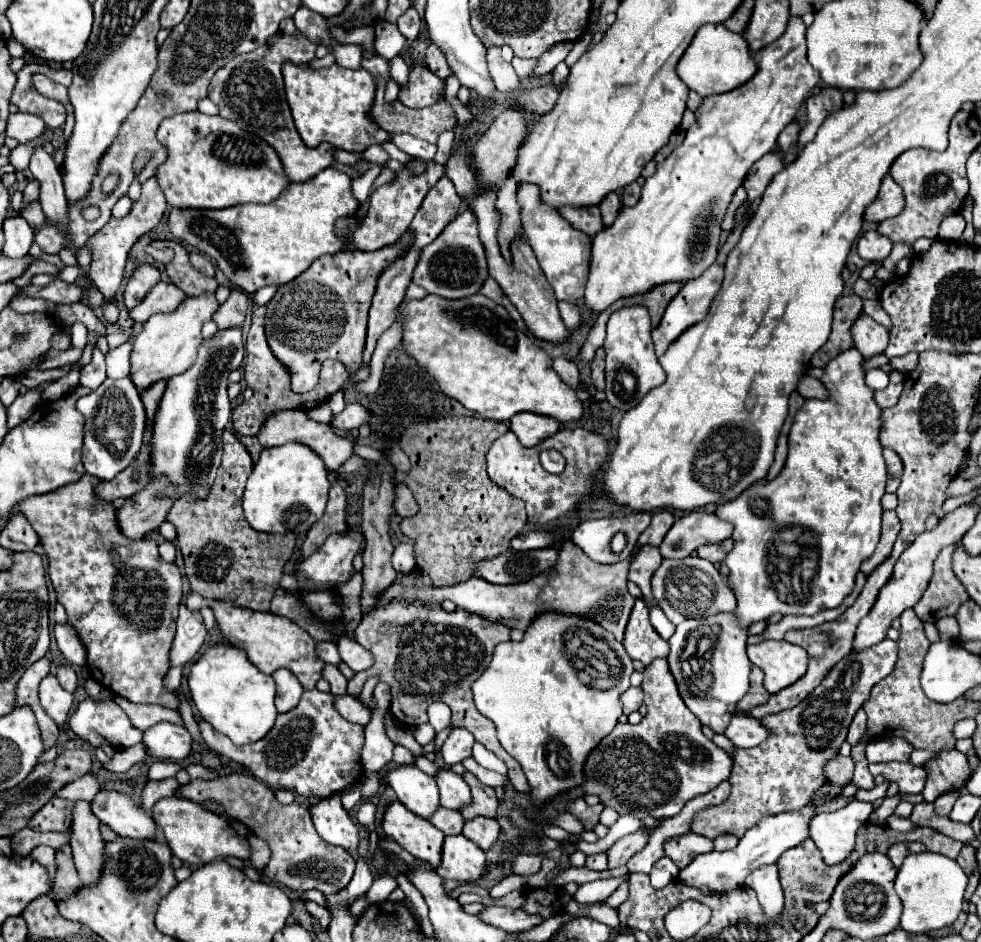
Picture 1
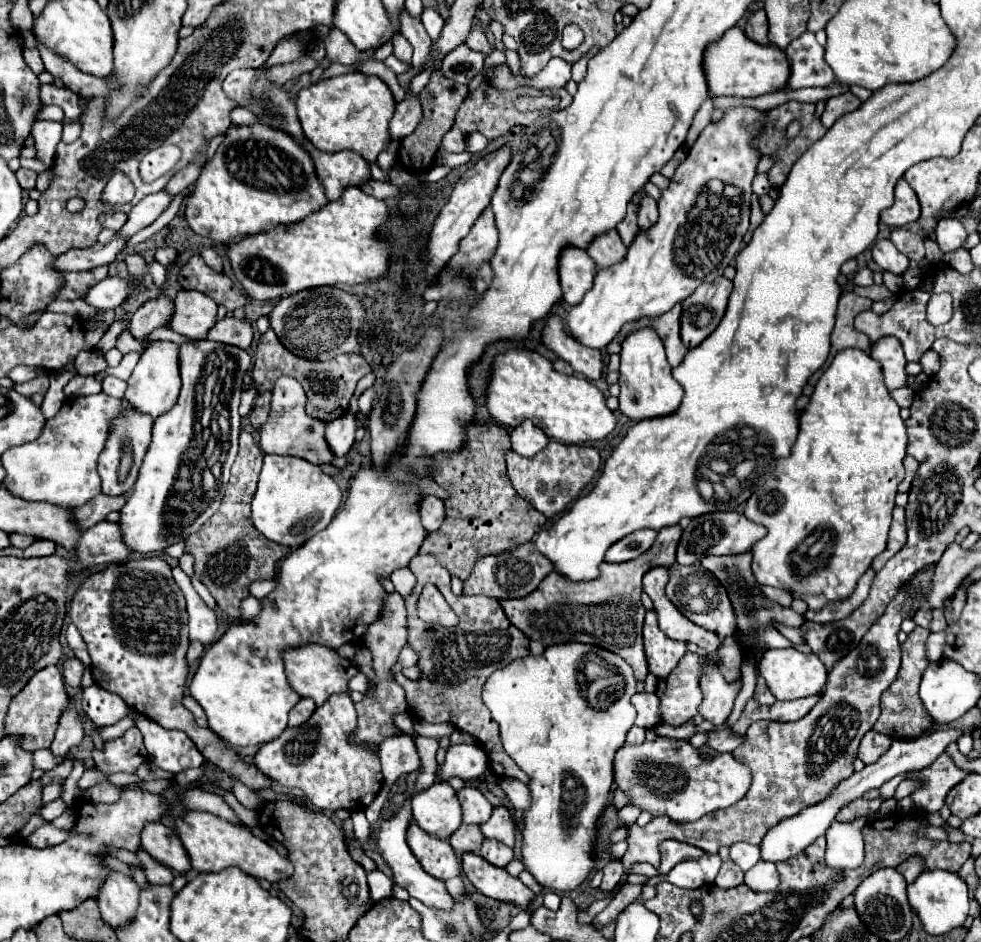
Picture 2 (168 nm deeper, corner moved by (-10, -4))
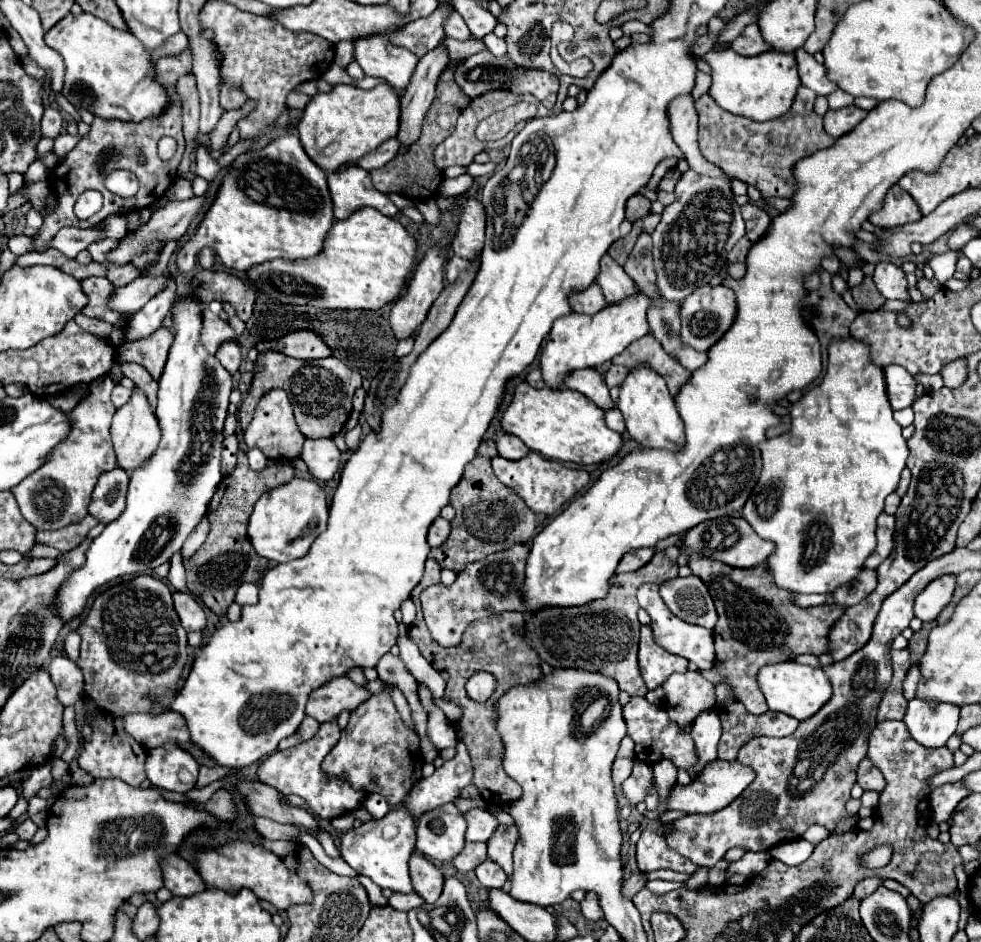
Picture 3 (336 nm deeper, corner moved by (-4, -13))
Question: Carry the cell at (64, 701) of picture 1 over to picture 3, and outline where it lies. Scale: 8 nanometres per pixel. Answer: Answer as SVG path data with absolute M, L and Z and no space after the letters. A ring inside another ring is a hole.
M45 763L45 765L41 765L39 769L33 769L31 777L21 785L19 795L21 795L25 801L29 801L33 795L37 795L37 791L39 791L41 787L51 785L51 783L53 783L53 777L51 777L51 765Z

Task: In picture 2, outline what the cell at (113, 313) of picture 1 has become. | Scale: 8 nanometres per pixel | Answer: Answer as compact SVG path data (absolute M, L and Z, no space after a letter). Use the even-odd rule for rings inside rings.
M139 254L127 255L124 260L131 276L140 277L146 272L147 263Z

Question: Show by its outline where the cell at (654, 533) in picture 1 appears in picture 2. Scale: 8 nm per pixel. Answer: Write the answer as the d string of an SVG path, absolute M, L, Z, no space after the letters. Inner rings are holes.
M667 526L657 532L657 540L653 548L643 552L639 558L621 562L621 564L607 564L603 562L601 576L589 582L573 582L557 572L551 572L537 590L533 590L525 598L515 600L501 600L501 608L505 616L531 640L545 642L545 646L561 644L561 642L585 642L607 648L621 658L625 658L637 680L645 680L649 674L647 660L643 654L643 638L641 626L645 608L641 606L641 578L647 570L655 566L671 566L675 562L675 548L681 538L681 526Z

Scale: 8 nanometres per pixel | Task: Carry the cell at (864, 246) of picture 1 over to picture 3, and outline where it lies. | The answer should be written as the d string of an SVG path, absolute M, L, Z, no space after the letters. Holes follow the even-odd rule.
M877 263L873 281L879 289L879 293L885 299L899 299L899 301L911 301L909 297L909 285L905 279L905 273L895 263Z

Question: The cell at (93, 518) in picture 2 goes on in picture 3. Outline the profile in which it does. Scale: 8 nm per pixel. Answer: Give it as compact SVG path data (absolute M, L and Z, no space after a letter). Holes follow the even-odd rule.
M87 515L79 525L69 525L69 527L57 529L57 531L37 531L35 541L43 543L43 545L51 545L51 547L59 549L61 553L67 553L67 551L75 549L87 537L89 529L95 525L97 525L97 521L91 515Z

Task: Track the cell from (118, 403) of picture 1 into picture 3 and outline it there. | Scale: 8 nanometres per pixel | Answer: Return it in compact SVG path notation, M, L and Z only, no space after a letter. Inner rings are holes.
M119 467L99 477L89 505L91 517L95 517L103 525L109 525L115 519L119 519L119 515L125 509L127 485L129 485L129 475Z

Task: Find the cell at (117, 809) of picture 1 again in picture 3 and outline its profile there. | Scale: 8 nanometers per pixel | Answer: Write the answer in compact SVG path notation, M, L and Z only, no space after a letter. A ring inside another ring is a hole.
M167 855L161 861L161 869L165 887L177 897L191 897L205 889L205 883L197 869L179 855Z

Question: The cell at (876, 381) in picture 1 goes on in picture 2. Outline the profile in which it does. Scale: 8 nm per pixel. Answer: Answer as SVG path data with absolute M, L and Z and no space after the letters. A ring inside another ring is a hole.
M897 388L897 390L893 390L891 392L891 398L901 406L901 408L909 408L911 406L911 402L913 402L913 390L909 390L909 388Z

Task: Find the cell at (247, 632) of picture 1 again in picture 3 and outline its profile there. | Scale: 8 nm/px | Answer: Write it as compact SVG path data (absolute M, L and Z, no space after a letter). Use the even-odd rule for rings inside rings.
M337 677L327 685L315 689L307 703L307 715L319 723L329 723L341 715L341 711L355 711L363 701L371 697L371 691L355 685L349 677Z

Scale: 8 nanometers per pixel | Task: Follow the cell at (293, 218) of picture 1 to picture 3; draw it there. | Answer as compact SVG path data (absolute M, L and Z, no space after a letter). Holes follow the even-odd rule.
M359 209L359 213L353 213L345 221L335 221L327 241L325 251L303 261L267 261L267 265L259 265L255 269L247 271L249 281L253 287L267 297L289 303L289 305L313 305L317 309L367 309L377 311L385 307L387 303L397 301L415 269L415 253L417 253L417 241L405 231L405 227L391 219L383 217L375 209Z

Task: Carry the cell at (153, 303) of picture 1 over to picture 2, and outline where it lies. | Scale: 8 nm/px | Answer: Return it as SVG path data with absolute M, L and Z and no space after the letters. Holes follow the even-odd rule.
M179 290L175 298L175 312L169 318L169 330L185 334L193 340L205 338L205 332L215 324L217 304L197 290Z

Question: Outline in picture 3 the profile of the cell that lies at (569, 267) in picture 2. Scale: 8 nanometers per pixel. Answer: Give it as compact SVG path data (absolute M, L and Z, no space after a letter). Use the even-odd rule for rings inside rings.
M593 283L587 291L571 295L571 307L575 313L583 313L583 315L595 315L599 311L603 311L607 307L607 301L601 293L601 287L597 283Z

